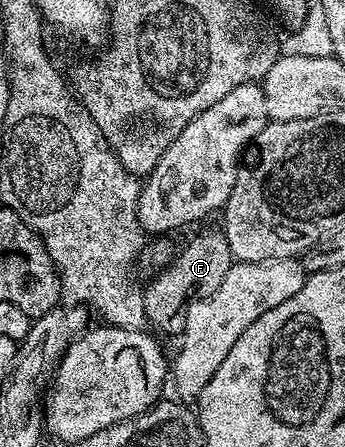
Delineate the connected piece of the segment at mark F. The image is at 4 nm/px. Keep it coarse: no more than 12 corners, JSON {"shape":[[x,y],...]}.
{"shape":[[224,233],[197,234],[149,287],[145,321],[180,335],[187,308],[223,284]]}

